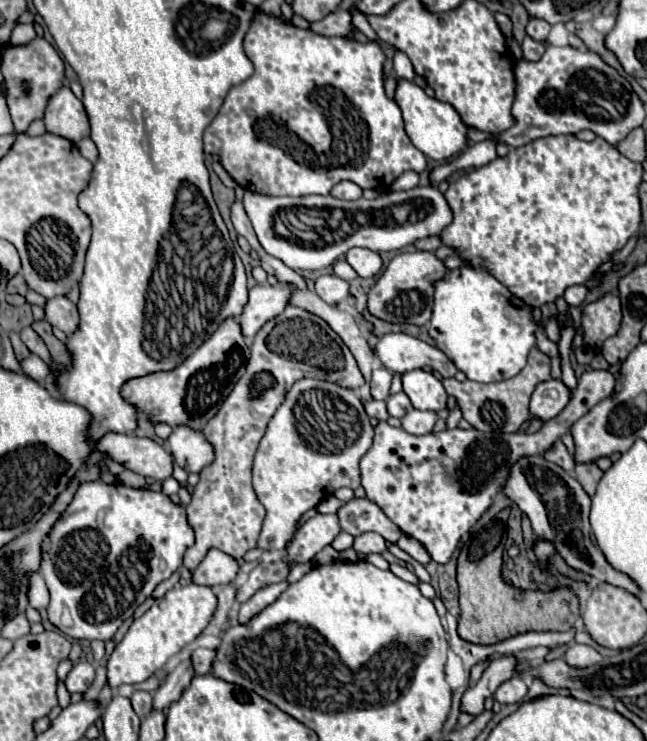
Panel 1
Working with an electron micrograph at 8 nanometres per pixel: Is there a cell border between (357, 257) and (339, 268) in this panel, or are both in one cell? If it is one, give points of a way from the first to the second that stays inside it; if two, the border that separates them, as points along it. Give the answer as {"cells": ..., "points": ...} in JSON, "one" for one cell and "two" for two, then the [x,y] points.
{"cells":"two","points":[[344,258],[348,261],[348,264],[350,264],[350,266],[352,266],[352,268],[356,270],[356,272],[358,273],[358,277]]}

